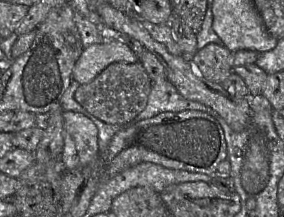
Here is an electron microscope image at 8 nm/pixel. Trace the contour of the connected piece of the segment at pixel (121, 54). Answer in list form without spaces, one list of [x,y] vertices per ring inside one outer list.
[[[109,39],[85,48],[75,63],[72,79],[79,84],[91,82],[112,63],[136,63],[139,58],[122,41]]]

